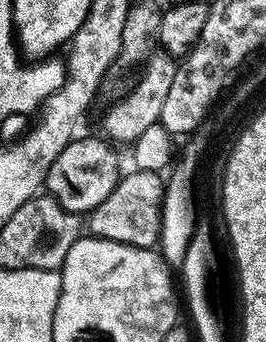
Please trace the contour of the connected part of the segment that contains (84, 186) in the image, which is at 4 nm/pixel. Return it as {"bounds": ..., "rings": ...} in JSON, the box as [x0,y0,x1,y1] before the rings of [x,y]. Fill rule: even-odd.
{"bounds":[46,137,121,216],"rings":[[[77,137],[69,146],[62,148],[62,152],[58,152],[58,160],[50,164],[46,190],[58,204],[62,204],[62,208],[72,214],[84,216],[89,210],[102,204],[102,200],[106,200],[110,192],[114,192],[121,177],[120,158],[110,143],[103,142],[100,138]]]}

